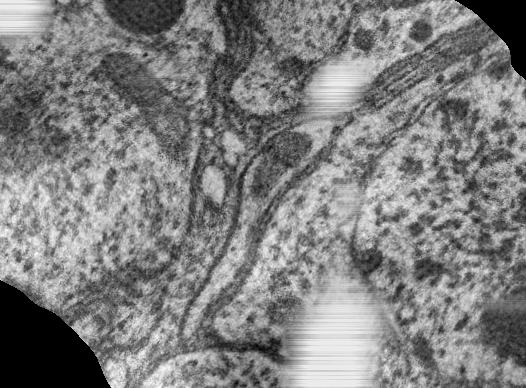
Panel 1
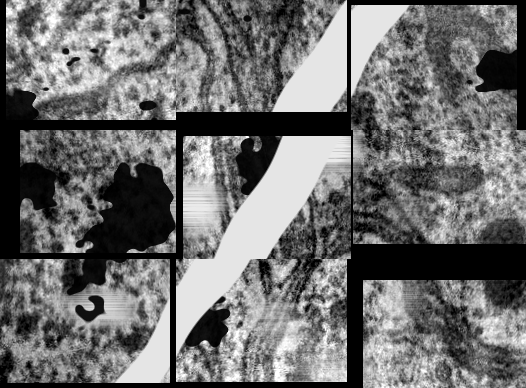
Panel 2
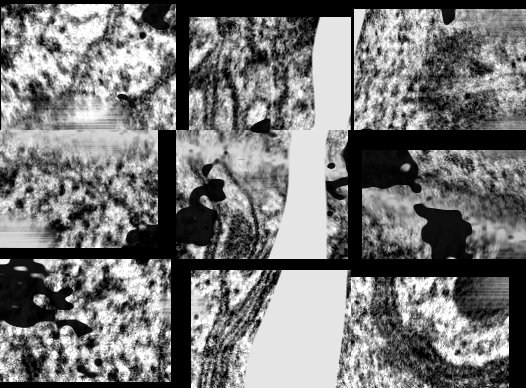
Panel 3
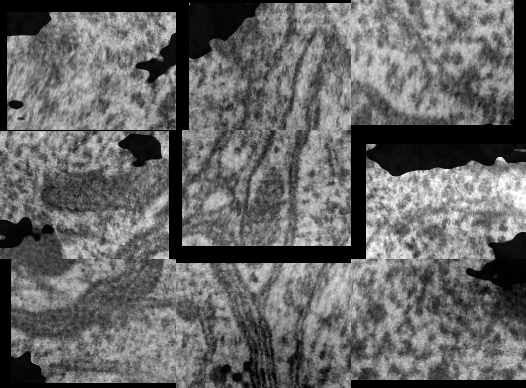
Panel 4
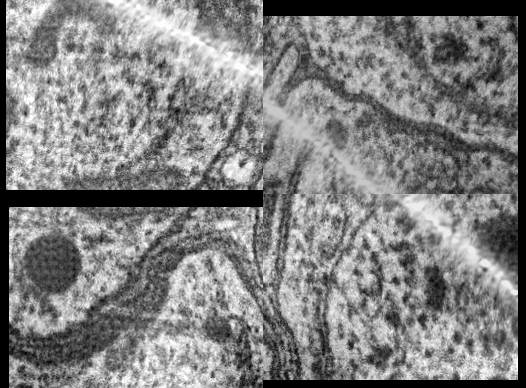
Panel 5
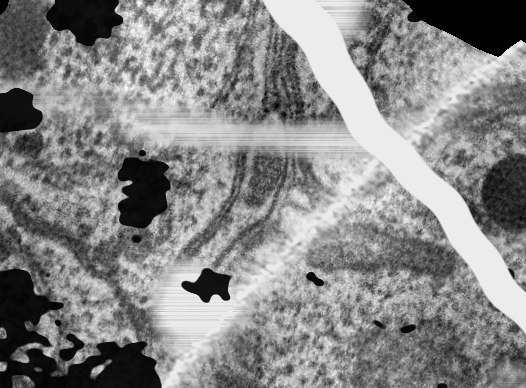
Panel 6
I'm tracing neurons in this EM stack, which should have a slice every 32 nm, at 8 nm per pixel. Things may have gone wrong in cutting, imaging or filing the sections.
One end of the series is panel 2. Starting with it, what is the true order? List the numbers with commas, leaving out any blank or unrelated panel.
2, 5, 4, 1, 6, 3

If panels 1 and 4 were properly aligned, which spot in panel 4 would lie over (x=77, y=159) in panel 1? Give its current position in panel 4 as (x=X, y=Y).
(x=128, y=97)

